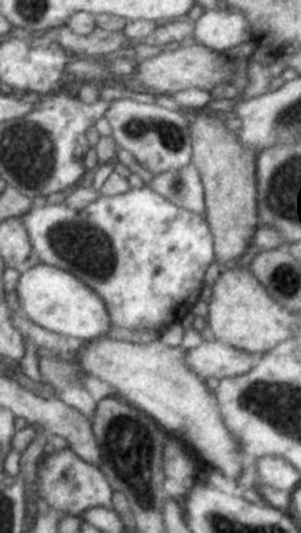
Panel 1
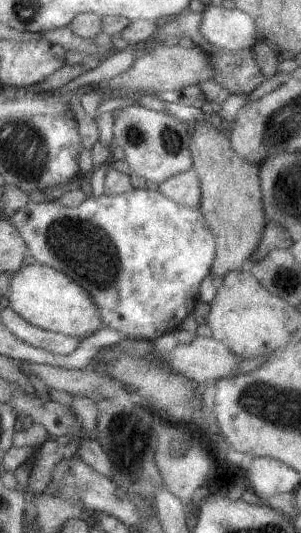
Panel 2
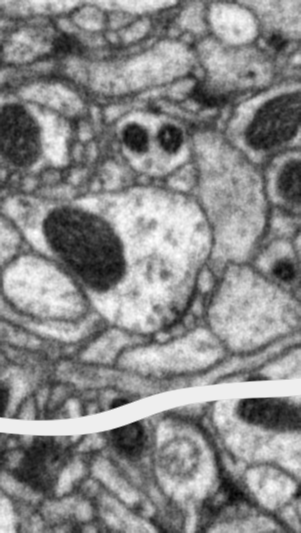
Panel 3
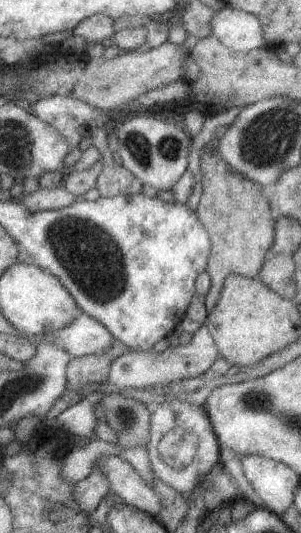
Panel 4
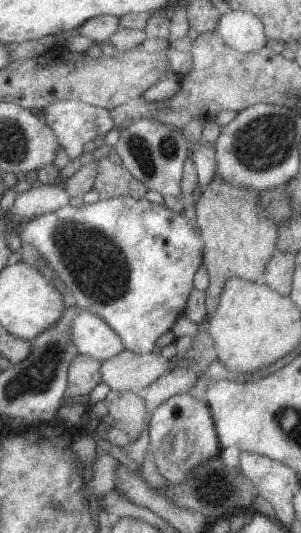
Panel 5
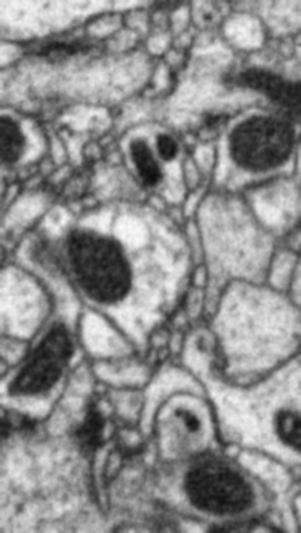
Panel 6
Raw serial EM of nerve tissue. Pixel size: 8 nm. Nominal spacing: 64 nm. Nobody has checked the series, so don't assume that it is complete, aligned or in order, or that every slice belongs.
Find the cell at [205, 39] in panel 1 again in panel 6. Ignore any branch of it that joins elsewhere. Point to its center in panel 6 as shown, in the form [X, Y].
[245, 32]

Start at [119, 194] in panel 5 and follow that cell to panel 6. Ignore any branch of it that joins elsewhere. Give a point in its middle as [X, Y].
[109, 183]

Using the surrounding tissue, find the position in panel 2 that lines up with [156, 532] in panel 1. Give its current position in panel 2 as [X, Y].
[156, 532]

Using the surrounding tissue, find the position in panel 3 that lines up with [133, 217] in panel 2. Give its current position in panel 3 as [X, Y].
[132, 211]

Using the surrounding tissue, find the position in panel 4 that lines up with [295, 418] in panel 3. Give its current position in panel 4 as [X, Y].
[294, 410]

